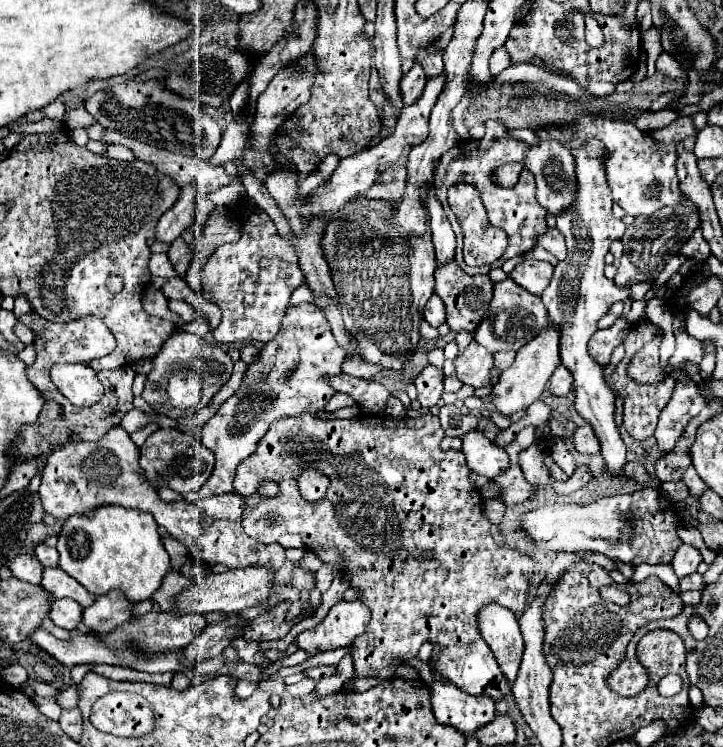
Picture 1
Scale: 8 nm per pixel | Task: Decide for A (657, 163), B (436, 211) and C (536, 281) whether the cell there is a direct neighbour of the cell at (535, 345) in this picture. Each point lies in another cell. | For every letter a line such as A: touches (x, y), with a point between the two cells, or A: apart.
A: apart
B: apart
C: apart

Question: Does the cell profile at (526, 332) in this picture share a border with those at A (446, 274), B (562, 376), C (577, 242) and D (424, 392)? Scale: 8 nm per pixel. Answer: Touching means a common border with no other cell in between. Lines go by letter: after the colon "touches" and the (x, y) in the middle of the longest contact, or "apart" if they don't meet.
A: touches (486, 309)
B: apart
C: touches (544, 307)
D: apart

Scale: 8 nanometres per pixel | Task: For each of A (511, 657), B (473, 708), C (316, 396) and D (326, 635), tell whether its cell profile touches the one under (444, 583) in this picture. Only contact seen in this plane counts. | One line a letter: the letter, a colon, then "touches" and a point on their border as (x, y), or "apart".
A: touches (486, 642)
B: touches (468, 692)
C: touches (262, 437)
D: touches (368, 621)

